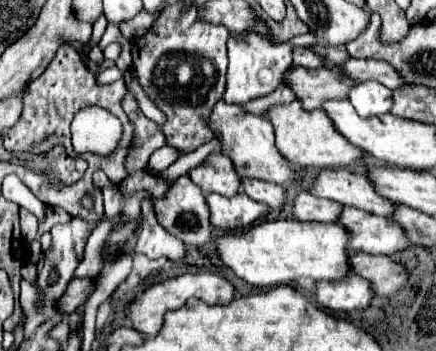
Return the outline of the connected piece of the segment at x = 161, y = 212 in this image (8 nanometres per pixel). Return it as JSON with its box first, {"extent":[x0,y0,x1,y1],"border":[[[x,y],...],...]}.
{"extent":[157,175,211,245],"border":[[[187,175],[177,177],[175,183],[171,185],[171,189],[167,191],[165,197],[161,197],[157,201],[157,219],[159,223],[177,239],[181,239],[187,245],[205,245],[211,241],[211,221],[209,221],[209,205],[205,201],[205,195],[201,191],[201,187],[197,187]]]}

